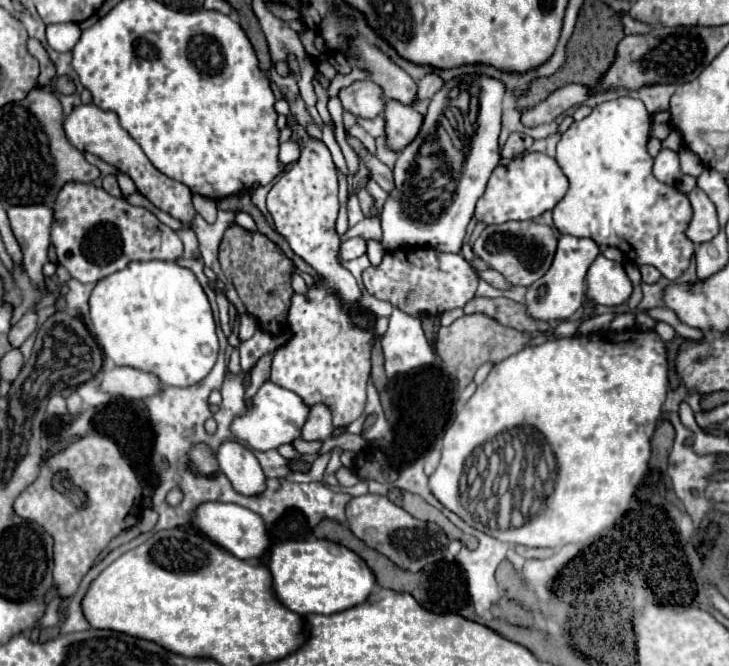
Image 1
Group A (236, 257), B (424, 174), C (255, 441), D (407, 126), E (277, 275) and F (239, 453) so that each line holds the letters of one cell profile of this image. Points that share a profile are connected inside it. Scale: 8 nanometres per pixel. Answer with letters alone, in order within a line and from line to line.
A E
B
C
D
F

